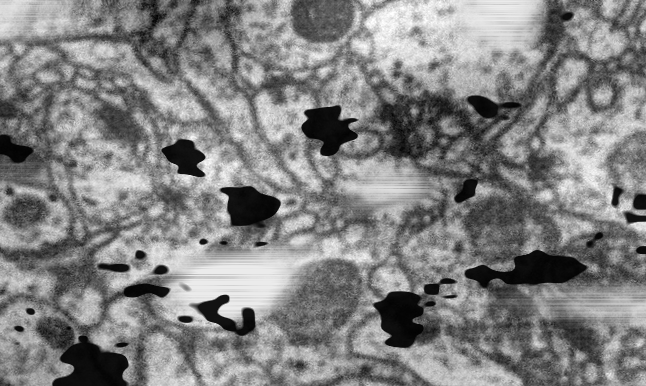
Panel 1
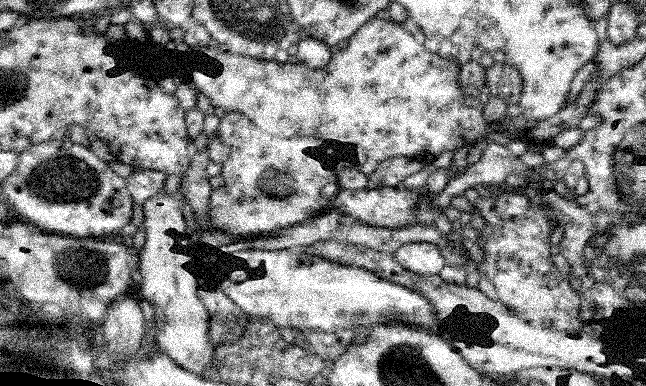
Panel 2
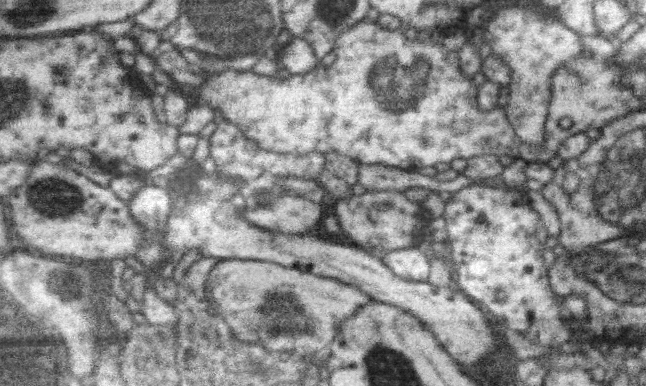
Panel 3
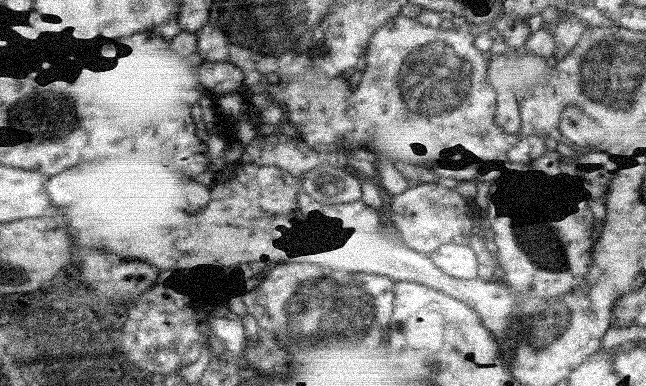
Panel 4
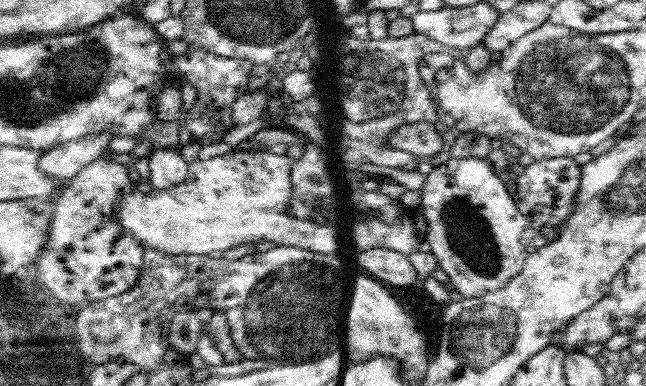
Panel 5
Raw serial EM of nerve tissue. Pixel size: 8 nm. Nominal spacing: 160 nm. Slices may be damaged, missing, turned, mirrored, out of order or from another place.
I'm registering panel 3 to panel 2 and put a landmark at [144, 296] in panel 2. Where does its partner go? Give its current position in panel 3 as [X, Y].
[133, 311]

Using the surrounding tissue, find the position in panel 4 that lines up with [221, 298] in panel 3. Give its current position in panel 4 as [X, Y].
[270, 303]

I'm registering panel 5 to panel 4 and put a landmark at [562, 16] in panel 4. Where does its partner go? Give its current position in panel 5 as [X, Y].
[509, 27]

